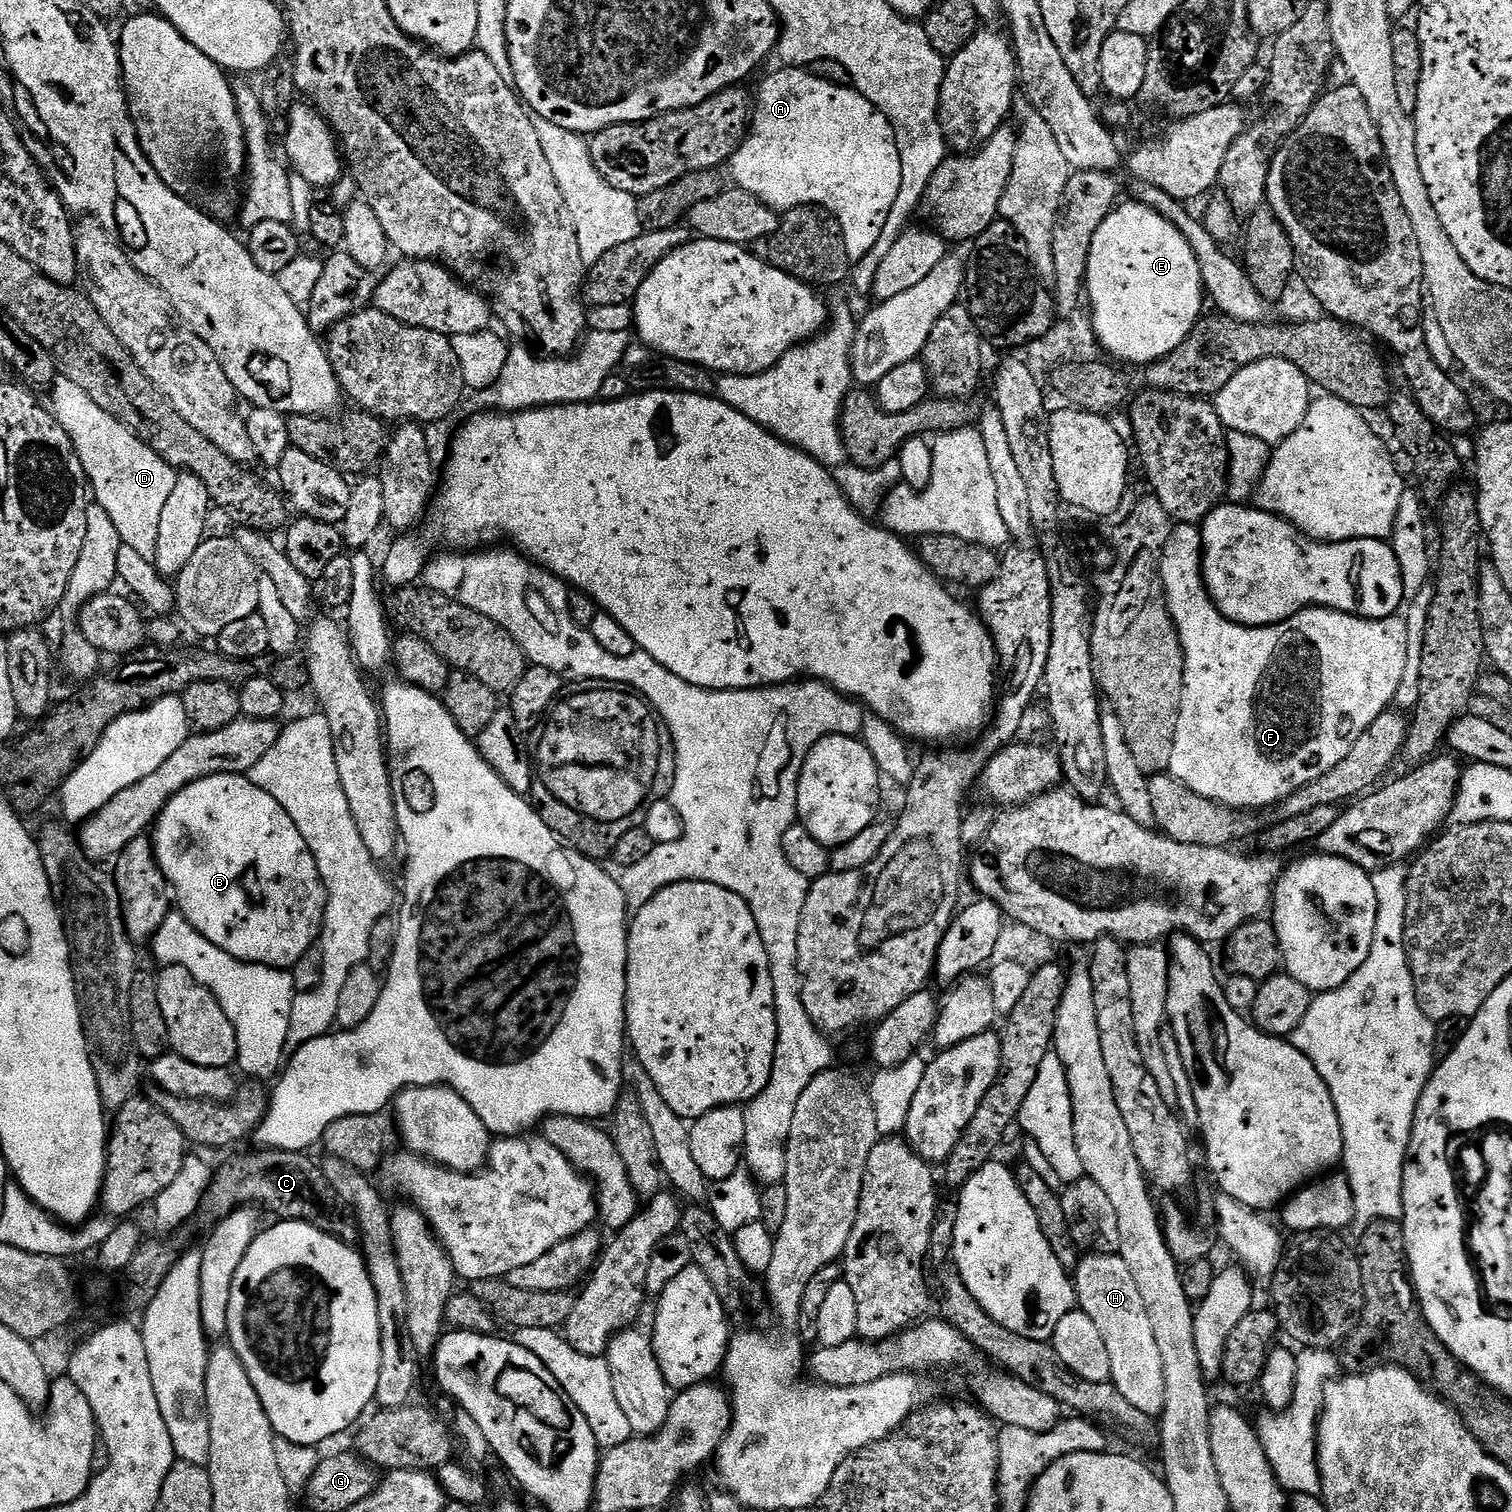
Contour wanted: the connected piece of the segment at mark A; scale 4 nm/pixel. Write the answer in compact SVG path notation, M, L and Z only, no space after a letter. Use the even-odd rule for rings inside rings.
M780 66L777 69L777 72L770 73L761 82L760 89L754 92L754 111L750 117L750 131L730 161L731 183L737 188L754 194L763 204L776 209L780 214L788 212L791 208L805 206L823 208L840 224L849 261L855 262L866 258L866 254L870 254L870 250L874 250L874 242L878 242L878 237L882 235L882 226L886 226L886 218L890 218L890 206L894 206L894 198L898 198L898 186L902 186L902 158L898 154L898 142L894 138L894 130L890 126L886 114L877 112L874 105L865 96L860 95L855 88L826 82L815 76L811 70L787 66Z

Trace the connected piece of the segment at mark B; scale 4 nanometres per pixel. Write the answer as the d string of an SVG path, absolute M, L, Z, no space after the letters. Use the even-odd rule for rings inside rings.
M218 773L214 776L203 776L193 784L187 785L180 793L174 794L170 802L160 811L160 815L154 821L154 831L150 836L152 846L156 850L156 861L162 870L164 877L168 879L168 887L171 895L174 897L175 907L180 915L202 934L218 950L226 950L234 958L238 958L247 964L265 964L267 968L279 968L281 970L291 970L296 965L298 958L306 954L320 939L320 929L324 926L324 911L328 901L328 891L322 882L322 874L318 874L318 866L314 854L310 854L310 846L306 846L306 838L298 831L298 826L294 826L294 818L266 794L247 775L238 773Z

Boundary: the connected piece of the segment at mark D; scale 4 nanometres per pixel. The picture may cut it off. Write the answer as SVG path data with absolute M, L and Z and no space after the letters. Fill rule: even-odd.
M57 375L50 389L50 411L58 426L66 430L78 458L82 462L91 495L114 522L120 543L131 546L142 558L155 561L158 546L158 521L162 509L176 485L177 469L172 468L150 446L146 446L118 418L106 414L70 378Z

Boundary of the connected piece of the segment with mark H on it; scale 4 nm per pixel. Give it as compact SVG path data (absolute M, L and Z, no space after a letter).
M1119 1254L1081 1255L1074 1273L1074 1283L1079 1311L1090 1314L1090 1318L1102 1333L1102 1342L1106 1342L1106 1354L1110 1354L1111 1383L1135 1409L1155 1418L1159 1417L1166 1402L1166 1374L1162 1368L1162 1354L1158 1351L1158 1341L1154 1339L1150 1317L1146 1315L1146 1302L1142 1302L1142 1294L1138 1294L1138 1286L1134 1283L1134 1277L1130 1275L1126 1262L1122 1262Z

